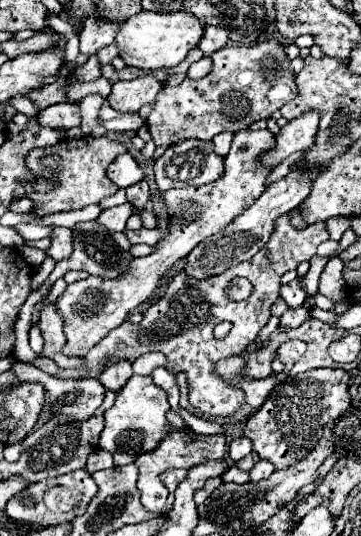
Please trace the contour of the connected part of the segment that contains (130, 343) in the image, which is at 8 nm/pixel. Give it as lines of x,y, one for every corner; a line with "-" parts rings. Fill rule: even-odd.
280,215
276,221
274,221
274,231
270,235
270,241
250,259
250,261
242,261
230,269
226,269
224,273
220,275
212,275
212,277
206,277
206,279
194,279
190,277
184,269
178,271
174,275
174,279
168,283
168,289
166,293
154,303
148,307
148,311
144,313
144,321
134,325
130,321
124,321
120,327
116,327
112,333
108,333
96,347
92,347
84,361
86,361
86,369
84,371
78,371
78,369
64,369
62,373
62,379
78,379
78,377
98,377
100,375
100,365
108,359
108,357
120,357
120,359
128,359
128,361
134,361
138,359
140,355
144,353
152,353
152,351
162,351
168,359
168,365
166,369
172,371
172,373
188,373
188,389
190,389
190,405
194,409
198,409
202,415
212,415
212,417
228,417
228,415
234,415
242,403
244,403
244,391
238,387
238,383
232,383
232,381
226,381
222,375
216,375
214,371
214,365
224,359
224,357
230,357
230,355
238,355
242,353
258,335
258,331
268,323
270,319
270,307
274,305
274,301
278,299
278,291
280,291
280,277
286,273
286,271
292,271
298,267
298,263
302,261
310,261
314,255
316,255
316,247
328,239
328,231
326,231
326,225
324,221
322,223
312,223
304,229
296,229
290,221
290,215
-
236,277
246,277
252,285
254,285
254,291
248,299
244,301
230,301
228,295
226,295
226,289
230,287
230,281
236,279
-
222,321
230,321
232,323
232,331
224,337
224,339
214,339
212,335
212,329
222,323

